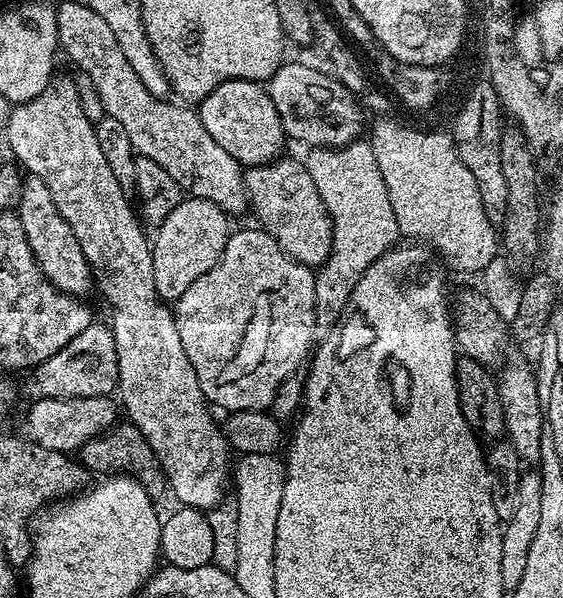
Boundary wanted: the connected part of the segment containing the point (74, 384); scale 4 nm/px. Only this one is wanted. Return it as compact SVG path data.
M94 324L83 328L67 348L55 352L46 362L32 367L29 390L34 399L86 398L109 396L117 390L119 380L119 356L115 352L115 336L108 325Z

